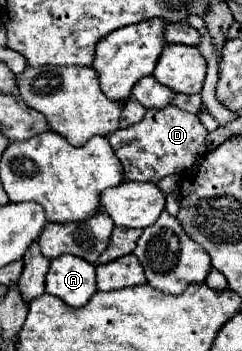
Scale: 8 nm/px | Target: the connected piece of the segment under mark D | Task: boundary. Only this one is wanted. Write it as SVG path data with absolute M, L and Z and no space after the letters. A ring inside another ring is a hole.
M167 106L163 110L147 110L141 122L125 130L115 130L109 136L109 142L123 164L127 180L159 182L165 176L191 168L195 160L207 152L207 130L195 114L177 106Z

